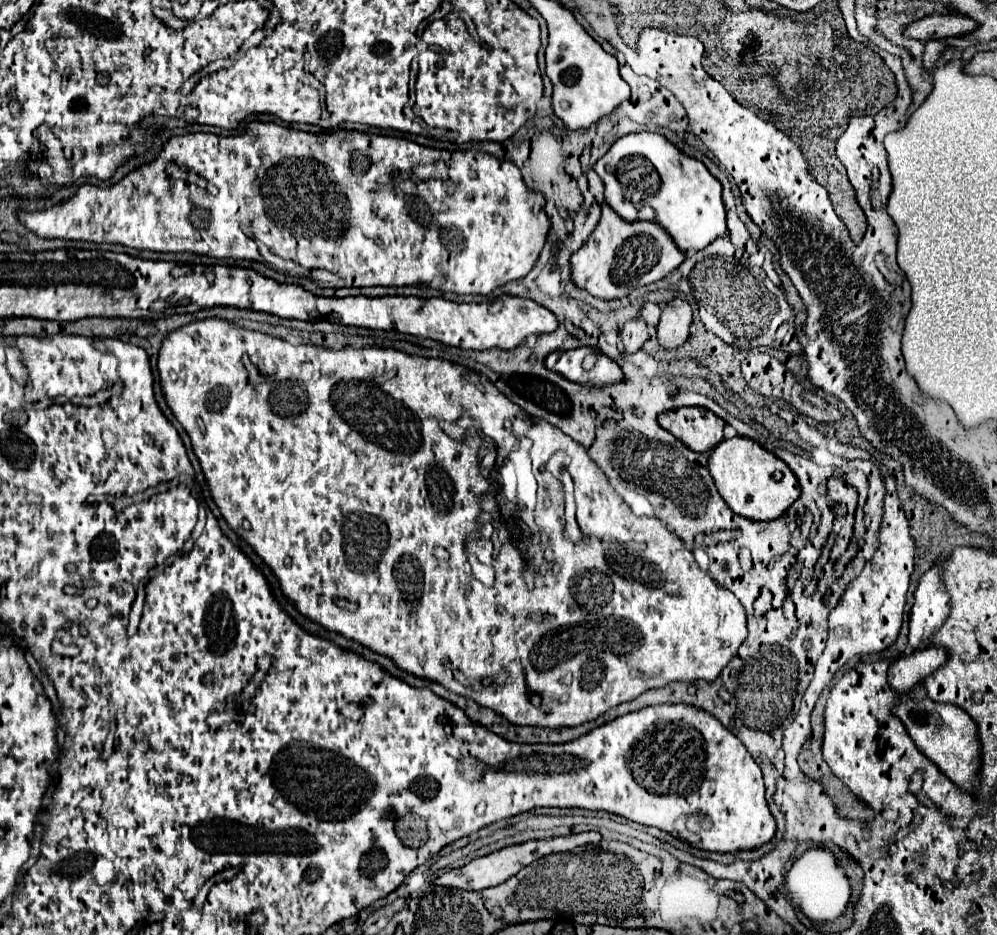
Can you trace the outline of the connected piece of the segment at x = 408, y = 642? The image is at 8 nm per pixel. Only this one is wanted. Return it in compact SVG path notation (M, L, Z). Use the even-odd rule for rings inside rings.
M204 319L204 321L194 321L170 333L164 339L158 355L158 373L160 373L164 399L192 441L192 449L200 461L210 495L218 505L222 517L226 519L228 527L240 539L248 541L248 545L272 569L284 597L290 603L294 603L304 617L312 619L314 623L318 623L328 631L336 631L346 639L358 641L362 647L374 653L392 659L398 669L410 675L440 683L456 695L468 697L478 705L486 705L494 713L500 713L500 717L504 717L512 725L548 727L548 729L578 727L586 721L604 715L608 709L620 703L632 701L634 697L638 697L648 689L660 689L672 681L692 683L704 679L710 683L736 657L738 647L748 635L746 611L742 603L736 599L736 595L732 595L724 587L718 587L710 579L710 575L698 567L694 555L684 547L684 543L674 533L670 533L656 517L636 517L632 509L624 503L624 499L608 483L606 475L588 457L584 447L580 447L572 437L562 433L558 427L552 427L550 423L522 411L504 393L500 393L486 377L462 365L444 359L416 357L396 349L384 349L384 347L362 347L362 349L344 347L340 351L334 351L316 345L290 345L284 339L240 329L222 319ZM242 353L252 355L252 363L256 365L258 373L264 377L262 383L258 385L250 383L248 369L242 365ZM462 411L466 411L480 425L480 431L470 429L470 433L478 435L482 443L456 443L450 437L446 437L446 433L440 429L438 425L440 417L442 419L448 417L448 421L454 421L462 417ZM506 435L530 437L534 441L532 459L536 469L540 469L540 481L554 481L554 475L546 471L546 463L556 451L564 451L570 455L574 497L578 507L576 519L582 531L582 539L578 543L572 543L570 539L560 539L560 543L552 541L552 549L556 549L556 557L552 557L548 569L534 571L534 579L526 579L528 565L524 565L524 557L520 557L518 553L520 549L512 545L512 537L504 533L498 543L500 547L506 545L506 567L502 565L496 567L496 587L486 587L470 573L470 563L464 551L462 535L466 535L466 529L472 531L470 535L474 535L480 527L480 515L496 511L494 491L490 485L490 477L486 473L494 471L496 453L498 453L496 443L502 441ZM248 517L252 517L252 521L250 521L250 529L246 531L242 525L244 519ZM438 549L444 549L448 555L438 557L436 555Z

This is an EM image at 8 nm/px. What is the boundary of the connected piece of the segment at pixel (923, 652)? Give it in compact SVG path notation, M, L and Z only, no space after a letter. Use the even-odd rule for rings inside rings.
M924 647L894 661L888 671L888 685L896 693L910 693L924 677L946 663L948 655L942 647Z

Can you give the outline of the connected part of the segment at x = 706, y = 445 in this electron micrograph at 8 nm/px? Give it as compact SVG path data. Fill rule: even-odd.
M682 407L678 411L666 411L658 417L658 423L696 453L712 451L724 439L724 427L726 427L726 423L718 415L714 415L704 407Z

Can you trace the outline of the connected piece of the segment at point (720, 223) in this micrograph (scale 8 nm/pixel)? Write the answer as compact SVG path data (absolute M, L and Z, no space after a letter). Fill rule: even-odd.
M628 133L620 137L608 153L596 161L594 171L600 175L606 187L606 203L612 205L612 209L626 221L656 221L660 223L678 249L690 251L690 249L704 249L710 241L716 237L724 237L728 233L726 229L726 211L722 203L722 185L720 181L706 169L706 165L686 153L682 153L674 143L670 143L660 133Z

